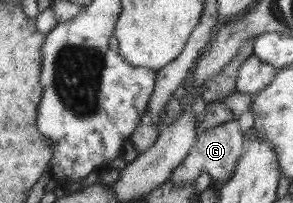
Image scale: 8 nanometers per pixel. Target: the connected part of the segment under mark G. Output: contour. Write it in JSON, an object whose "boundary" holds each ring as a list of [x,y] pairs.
{"boundary":[[[231,119],[217,125],[216,127],[204,130],[197,134],[192,149],[188,152],[186,159],[176,166],[176,169],[169,179],[175,186],[192,184],[201,173],[207,173],[215,182],[231,177],[238,157],[244,152],[244,134],[240,130],[238,119]]]}

